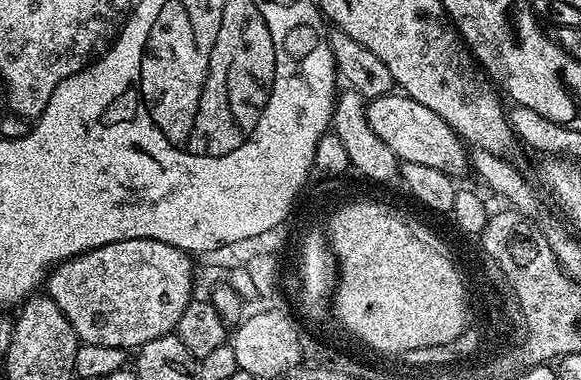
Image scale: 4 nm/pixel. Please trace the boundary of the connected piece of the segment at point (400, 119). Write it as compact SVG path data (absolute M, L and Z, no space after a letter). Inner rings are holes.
M391 93L369 100L366 116L368 125L376 129L376 137L380 137L380 141L384 141L384 145L388 145L388 149L392 149L402 163L428 165L451 177L459 177L468 171L467 144L439 115L432 113L428 105L420 105L420 101L412 101L401 93Z

